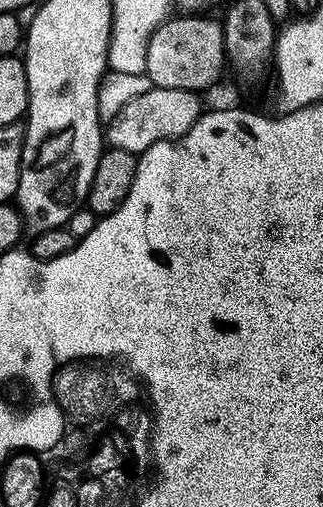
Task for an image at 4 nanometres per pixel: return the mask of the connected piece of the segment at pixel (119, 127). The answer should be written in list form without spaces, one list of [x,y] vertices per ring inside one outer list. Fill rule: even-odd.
[[[153,87],[148,92],[128,100],[116,116],[108,119],[108,125],[104,130],[104,138],[115,150],[132,152],[135,156],[143,154],[152,144],[157,142],[169,142],[175,138],[183,138],[196,124],[196,120],[204,113],[204,105],[197,93],[192,90],[180,88]]]

